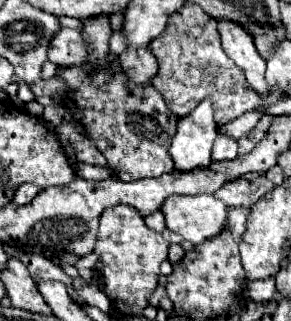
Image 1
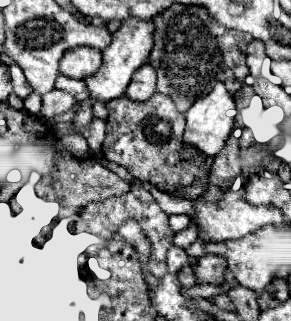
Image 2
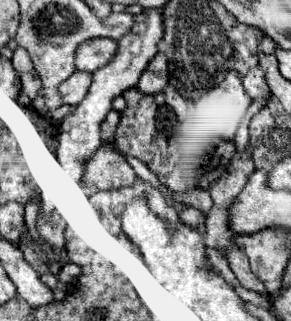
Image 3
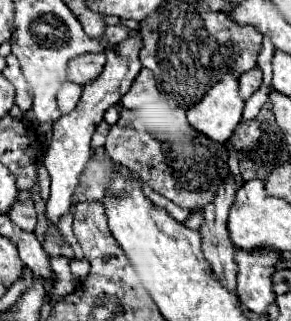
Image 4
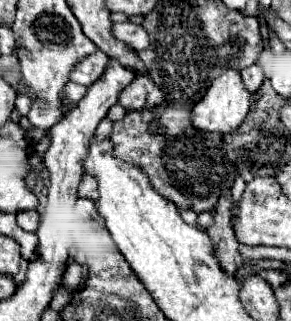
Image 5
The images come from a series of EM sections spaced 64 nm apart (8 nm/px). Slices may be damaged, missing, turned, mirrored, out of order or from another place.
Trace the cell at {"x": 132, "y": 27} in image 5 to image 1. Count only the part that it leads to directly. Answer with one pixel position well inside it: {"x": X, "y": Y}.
{"x": 23, "y": 34}

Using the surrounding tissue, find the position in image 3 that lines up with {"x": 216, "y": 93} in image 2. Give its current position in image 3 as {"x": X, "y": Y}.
{"x": 225, "y": 84}

